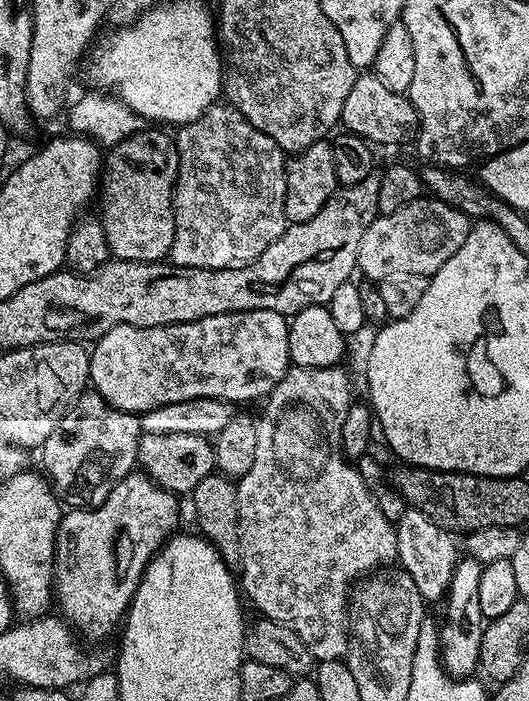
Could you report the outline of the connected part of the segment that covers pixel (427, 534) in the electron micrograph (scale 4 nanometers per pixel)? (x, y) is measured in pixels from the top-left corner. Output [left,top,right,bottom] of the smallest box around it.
[394,507,458,601]

